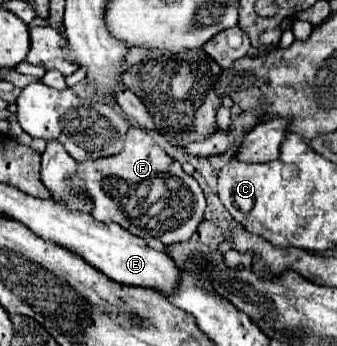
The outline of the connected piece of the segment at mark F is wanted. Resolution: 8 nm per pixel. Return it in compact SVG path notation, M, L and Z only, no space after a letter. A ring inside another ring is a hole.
M132 127L126 133L126 143L124 149L118 155L112 157L100 157L100 159L86 159L78 161L78 171L76 177L84 183L84 193L92 199L92 215L100 221L112 221L118 223L122 229L130 231L132 235L138 235L142 239L160 239L164 245L172 243L182 243L188 241L198 225L204 219L204 209L206 209L206 199L196 183L196 179L180 167L176 159L166 155L166 151L152 139L150 133Z

